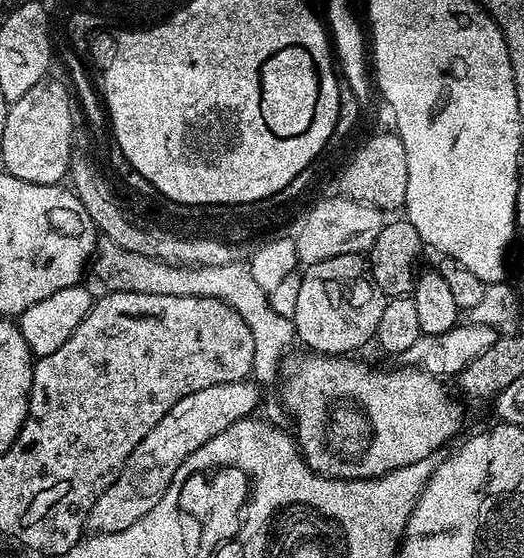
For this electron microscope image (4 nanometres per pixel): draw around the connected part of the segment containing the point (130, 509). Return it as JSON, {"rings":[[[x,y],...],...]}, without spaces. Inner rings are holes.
{"rings":[[[253,379],[239,380],[203,387],[175,403],[133,449],[114,483],[98,496],[87,516],[86,528],[93,533],[116,533],[139,522],[161,501],[181,463],[209,439],[241,418],[254,414],[263,391],[262,384]]]}

